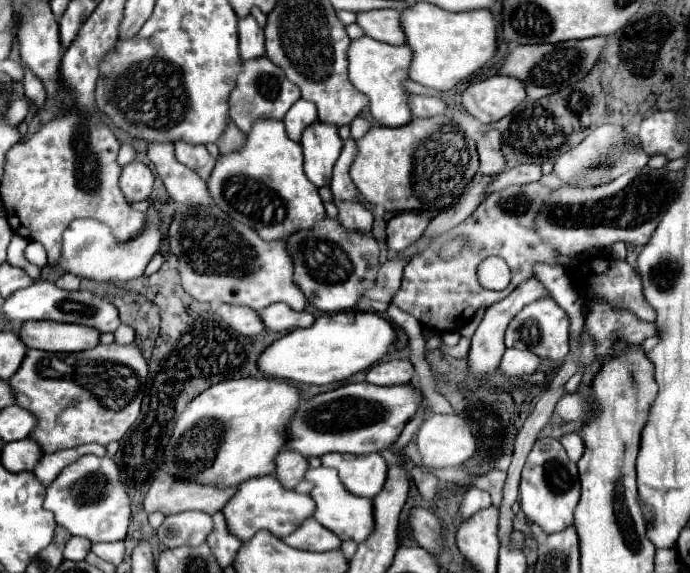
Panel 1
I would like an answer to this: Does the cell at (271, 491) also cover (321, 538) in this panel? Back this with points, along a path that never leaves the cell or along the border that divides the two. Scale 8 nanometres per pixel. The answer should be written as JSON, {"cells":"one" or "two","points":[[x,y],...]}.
{"cells":"two","points":[[282,538],[286,537],[287,535],[290,535],[297,527],[300,527],[300,524],[303,523],[305,519],[312,518]]}

